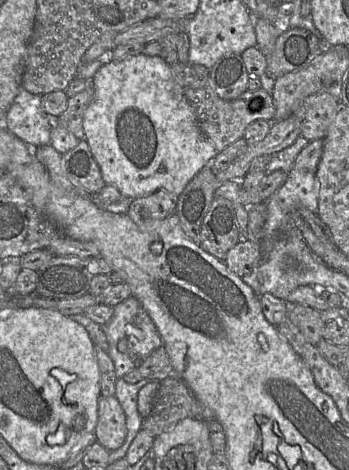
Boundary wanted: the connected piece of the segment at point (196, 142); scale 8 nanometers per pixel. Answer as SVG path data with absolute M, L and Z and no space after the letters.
M141 53L121 61L109 61L98 69L92 78L92 83L94 86L94 97L86 108L82 120L84 139L89 146L94 160L99 166L104 182L114 185L121 194L127 198L134 199L146 196L157 190L165 190L172 195L179 196L187 183L218 153L213 143L200 129L192 106L189 104L182 89L173 78L170 65L161 57L147 56Z

